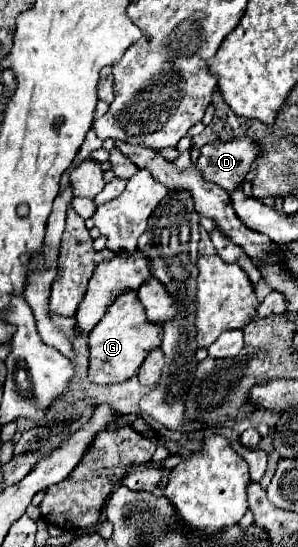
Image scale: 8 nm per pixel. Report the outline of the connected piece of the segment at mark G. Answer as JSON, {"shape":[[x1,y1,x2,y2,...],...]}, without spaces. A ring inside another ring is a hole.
{"shape":[[125,292,125,294,117,296,117,300,107,308,105,316,89,332,89,380,95,382,95,384,117,384,117,382,123,382,123,380,135,376,137,370,139,370,139,366,143,364,145,356,153,348,159,348,159,344,161,344,161,332,163,332,161,326,151,324,151,322,145,320,143,306,137,300,137,294]]}

